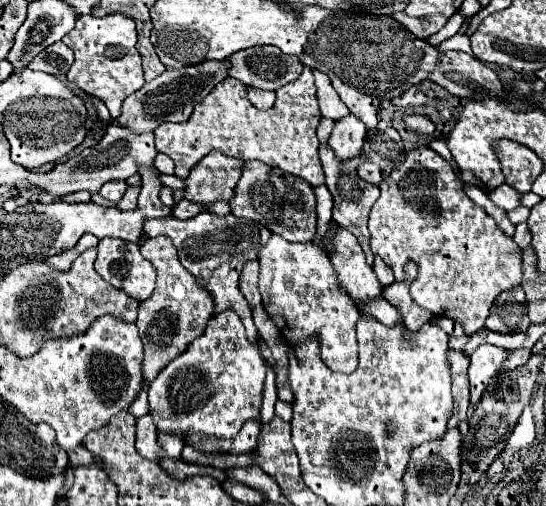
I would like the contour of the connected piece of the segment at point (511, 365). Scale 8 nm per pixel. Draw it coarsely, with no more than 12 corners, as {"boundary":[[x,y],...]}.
{"boundary":[[530,349],[512,351],[504,369],[516,369],[530,357]]}

